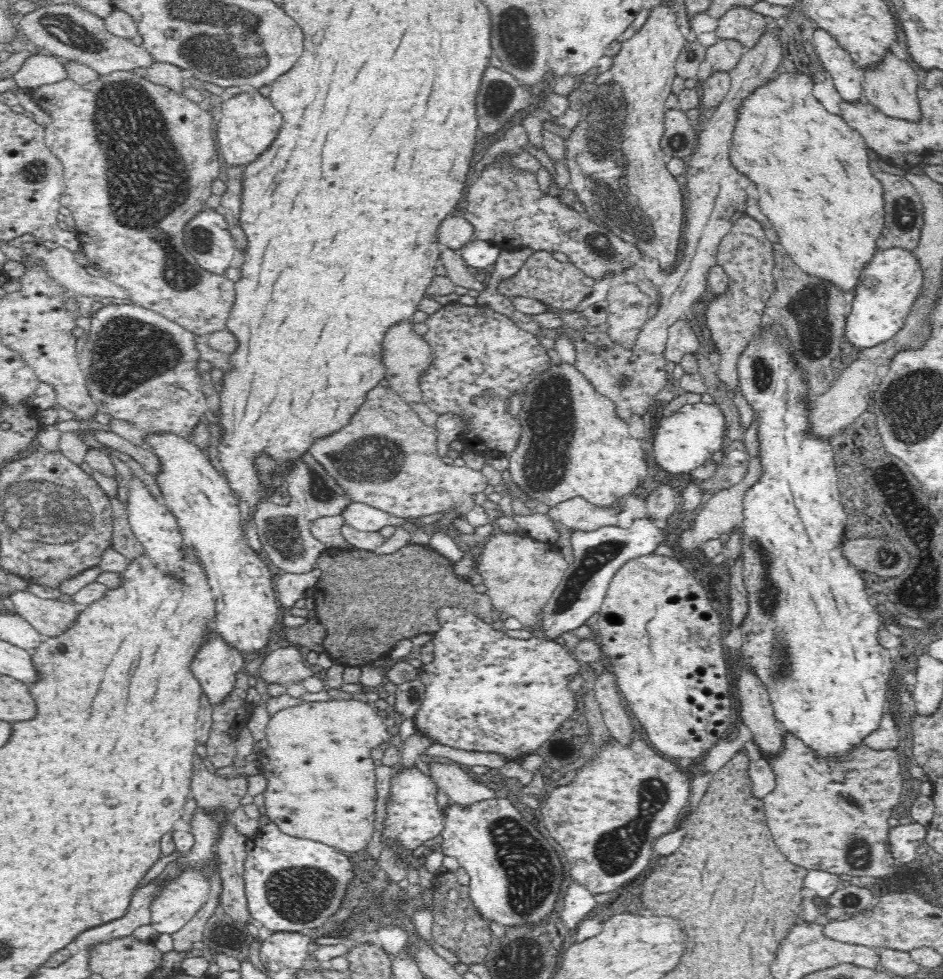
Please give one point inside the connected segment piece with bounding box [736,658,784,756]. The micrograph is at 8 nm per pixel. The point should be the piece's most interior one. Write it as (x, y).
(756, 711)

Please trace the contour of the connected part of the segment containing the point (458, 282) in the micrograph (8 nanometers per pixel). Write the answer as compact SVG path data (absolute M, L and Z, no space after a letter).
M444 250L439 258L439 262L447 270L447 276L456 286L477 290L479 293L487 289L485 280L465 263L465 260L457 251Z

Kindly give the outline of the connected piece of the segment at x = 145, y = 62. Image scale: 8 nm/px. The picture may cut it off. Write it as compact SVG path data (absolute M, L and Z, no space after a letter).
M62 3L44 8L40 13L33 11L18 20L26 41L34 50L48 50L54 57L78 61L94 69L99 75L116 73L118 70L148 68L154 59L140 45L129 39L112 34L105 25L105 19L91 13L77 4Z

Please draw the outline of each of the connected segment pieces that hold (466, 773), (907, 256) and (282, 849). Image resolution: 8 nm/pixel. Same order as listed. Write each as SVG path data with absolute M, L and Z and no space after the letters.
M434 761L429 774L437 782L438 788L449 798L449 802L455 802L460 806L468 806L478 800L488 800L496 796L494 789L486 783L474 781L470 770L457 763Z
M882 249L876 252L872 262L862 270L851 304L851 312L844 322L846 340L859 350L872 348L892 339L904 326L912 302L922 288L922 269L914 252L904 249Z
M272 821L259 827L251 841L254 846L247 852L243 864L244 874L242 874L250 916L273 932L294 930L305 933L310 928L323 928L324 923L328 922L330 916L340 908L346 888L354 878L348 854L344 856L344 852L338 851L326 843L283 834L278 829L278 825Z

